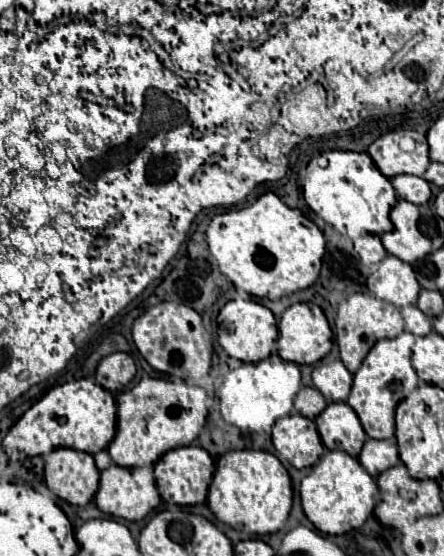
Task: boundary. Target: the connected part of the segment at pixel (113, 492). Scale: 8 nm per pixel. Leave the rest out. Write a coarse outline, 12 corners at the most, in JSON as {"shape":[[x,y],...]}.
{"shape":[[151,469],[101,471],[95,503],[139,521],[161,503]]}

